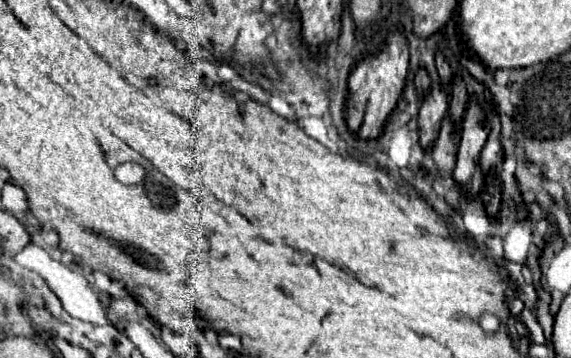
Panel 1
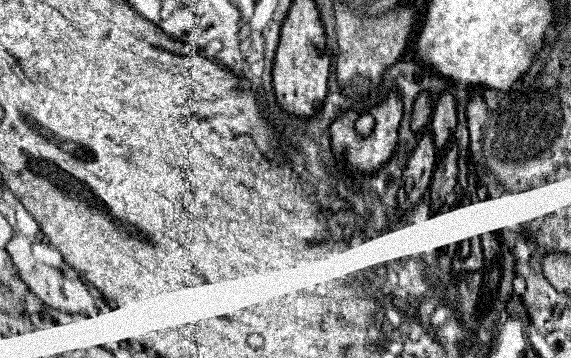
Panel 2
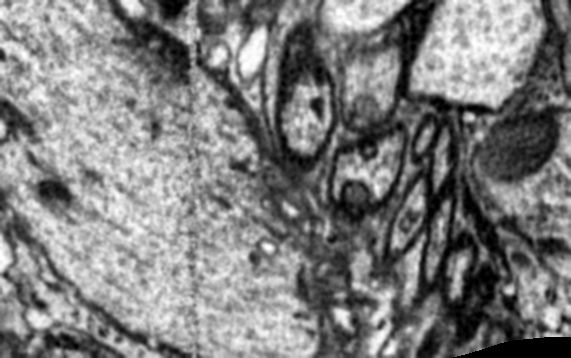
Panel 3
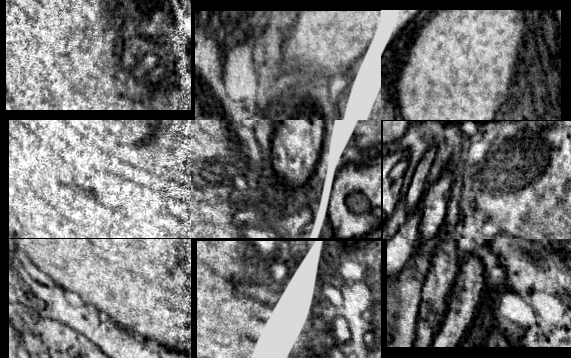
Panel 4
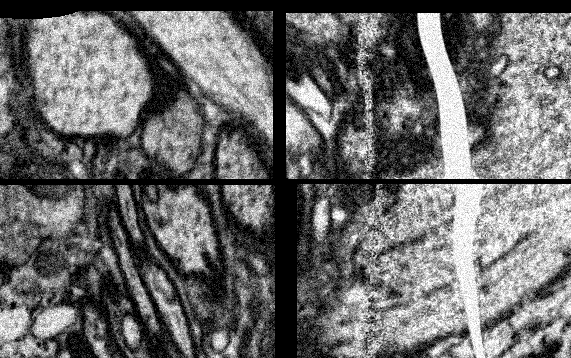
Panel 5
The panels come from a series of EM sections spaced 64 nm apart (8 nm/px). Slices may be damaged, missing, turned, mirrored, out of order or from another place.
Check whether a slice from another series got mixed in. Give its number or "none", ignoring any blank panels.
none

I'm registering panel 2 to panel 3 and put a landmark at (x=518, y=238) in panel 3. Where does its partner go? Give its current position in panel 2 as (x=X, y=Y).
(x=523, y=255)

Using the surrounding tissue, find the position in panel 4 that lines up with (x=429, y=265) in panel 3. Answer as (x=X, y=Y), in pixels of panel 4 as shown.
(x=439, y=258)

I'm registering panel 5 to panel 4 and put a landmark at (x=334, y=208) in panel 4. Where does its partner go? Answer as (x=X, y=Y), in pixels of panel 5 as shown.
(x=205, y=217)

